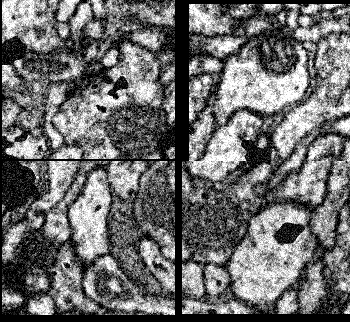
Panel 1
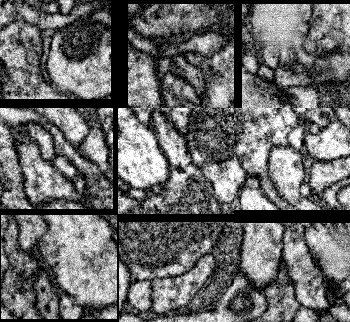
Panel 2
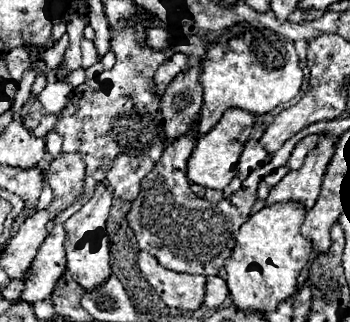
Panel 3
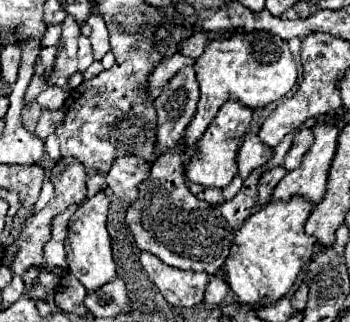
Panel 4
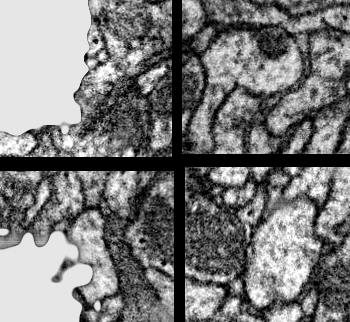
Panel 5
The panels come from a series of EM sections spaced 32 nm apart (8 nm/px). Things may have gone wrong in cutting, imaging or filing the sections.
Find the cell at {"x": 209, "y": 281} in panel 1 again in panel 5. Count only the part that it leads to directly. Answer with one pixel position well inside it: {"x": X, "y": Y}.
{"x": 232, "y": 305}

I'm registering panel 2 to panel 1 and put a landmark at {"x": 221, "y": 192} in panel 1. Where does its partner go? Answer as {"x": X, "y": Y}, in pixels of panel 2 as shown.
{"x": 136, "y": 200}

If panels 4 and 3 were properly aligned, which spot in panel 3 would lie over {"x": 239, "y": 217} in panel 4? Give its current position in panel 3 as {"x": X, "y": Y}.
{"x": 238, "y": 217}

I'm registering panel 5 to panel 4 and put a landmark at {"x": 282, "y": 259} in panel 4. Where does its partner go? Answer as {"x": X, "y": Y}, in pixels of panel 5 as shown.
{"x": 292, "y": 265}

